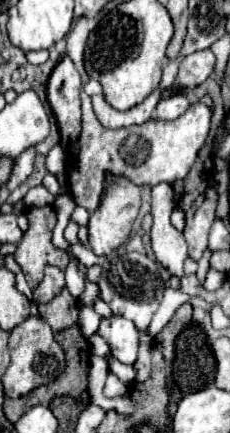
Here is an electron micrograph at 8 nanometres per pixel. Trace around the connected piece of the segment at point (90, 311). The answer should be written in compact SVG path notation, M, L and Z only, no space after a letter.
M85 305L79 313L79 329L85 337L91 337L97 329L99 329L99 323L101 323L101 317L95 313L93 305Z

